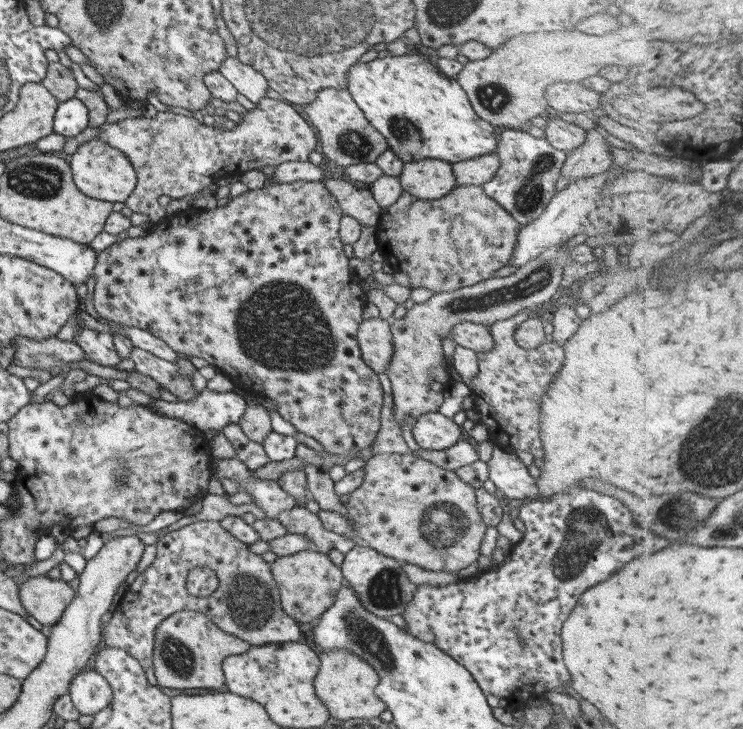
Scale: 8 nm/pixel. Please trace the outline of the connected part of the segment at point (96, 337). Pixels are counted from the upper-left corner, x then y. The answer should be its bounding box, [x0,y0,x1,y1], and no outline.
[76,328,120,367]

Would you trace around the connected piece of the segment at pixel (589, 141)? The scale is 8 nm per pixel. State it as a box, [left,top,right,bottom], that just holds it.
[559,128,613,185]

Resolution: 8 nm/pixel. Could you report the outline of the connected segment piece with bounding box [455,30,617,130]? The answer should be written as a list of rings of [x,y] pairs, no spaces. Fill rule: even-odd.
[[[537,32],[511,37],[492,49],[483,60],[462,65],[455,76],[473,112],[491,126],[524,129],[532,118],[548,115],[545,88],[552,82],[576,82],[593,76],[599,68],[613,64],[617,50],[611,52],[611,36],[589,36],[581,32]]]

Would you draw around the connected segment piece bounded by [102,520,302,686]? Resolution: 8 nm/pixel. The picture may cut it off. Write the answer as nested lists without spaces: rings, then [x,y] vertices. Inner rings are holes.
[[[196,521],[190,524],[187,524],[177,530],[172,530],[167,532],[164,535],[161,535],[155,544],[156,554],[153,558],[153,561],[141,572],[137,573],[133,582],[129,584],[129,586],[125,589],[124,595],[119,599],[119,602],[112,608],[111,620],[107,622],[107,624],[102,625],[102,642],[103,646],[109,646],[109,648],[119,648],[119,650],[123,650],[123,652],[127,652],[131,658],[135,658],[137,662],[139,662],[139,666],[143,668],[143,674],[145,674],[145,678],[147,678],[149,684],[157,685],[155,674],[153,672],[153,639],[155,639],[155,627],[157,624],[173,614],[173,612],[177,612],[180,610],[189,610],[190,608],[193,611],[201,611],[204,616],[207,616],[219,629],[231,634],[235,635],[235,637],[249,643],[249,646],[259,646],[264,644],[271,643],[283,643],[283,642],[291,642],[302,640],[301,633],[299,632],[299,628],[297,626],[297,622],[293,621],[289,616],[286,616],[285,612],[283,612],[280,606],[279,592],[277,590],[277,586],[275,586],[275,582],[273,582],[273,576],[271,576],[271,570],[269,570],[269,563],[262,560],[259,554],[251,553],[247,548],[247,544],[243,544],[243,542],[239,542],[239,540],[235,540],[235,536],[231,536],[231,533],[224,528],[221,528],[219,521]],[[197,566],[205,566],[213,569],[215,572],[215,577],[217,577],[217,588],[209,596],[205,596],[205,598],[194,598],[187,592],[187,588],[185,588],[185,577],[187,577],[187,573],[193,567]]]

